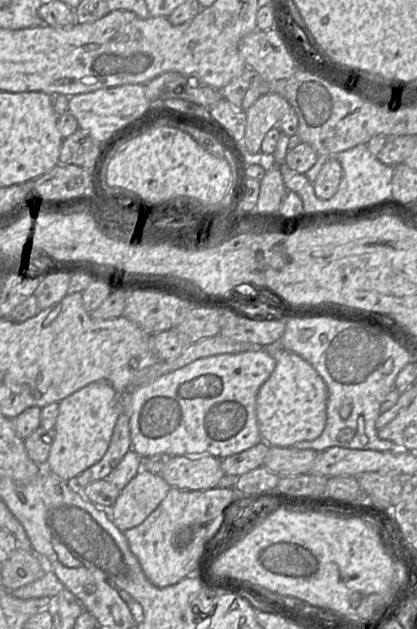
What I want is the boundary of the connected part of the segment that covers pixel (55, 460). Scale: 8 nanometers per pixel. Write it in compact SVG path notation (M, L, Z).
M106 381L91 383L61 400L46 469L74 484L79 474L100 461L106 453L122 411L123 393L117 392Z

